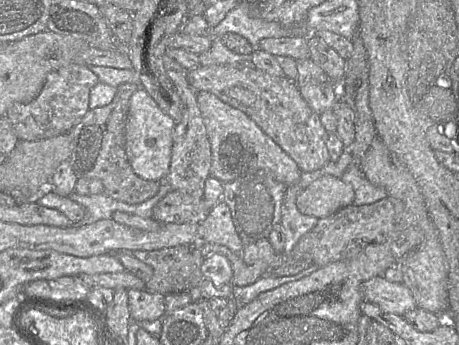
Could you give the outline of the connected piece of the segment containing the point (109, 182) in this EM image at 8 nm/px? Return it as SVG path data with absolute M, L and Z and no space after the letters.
M124 83L117 87L112 102L106 106L89 109L84 117L69 132L72 143L70 164L77 178L99 179L104 192L115 200L127 204L140 204L157 194L159 182L145 180L137 176L125 152L125 126L128 118L129 102L139 88L134 83Z

